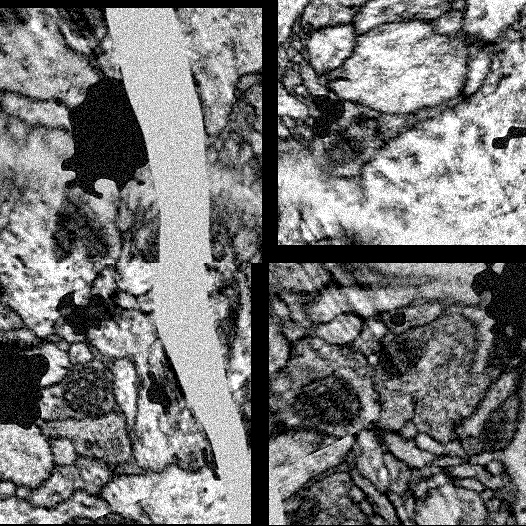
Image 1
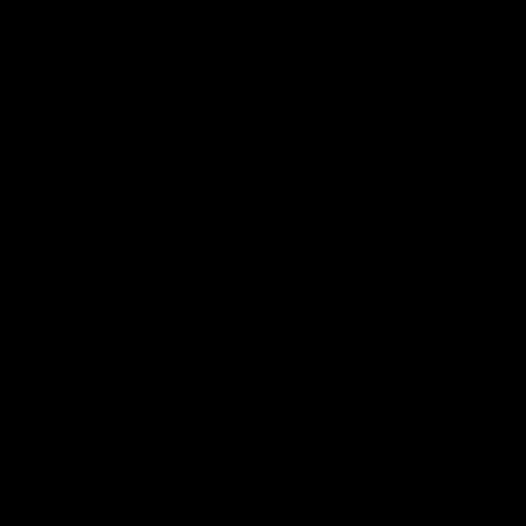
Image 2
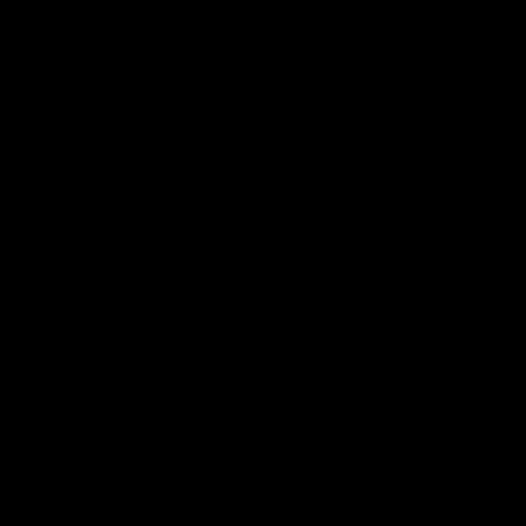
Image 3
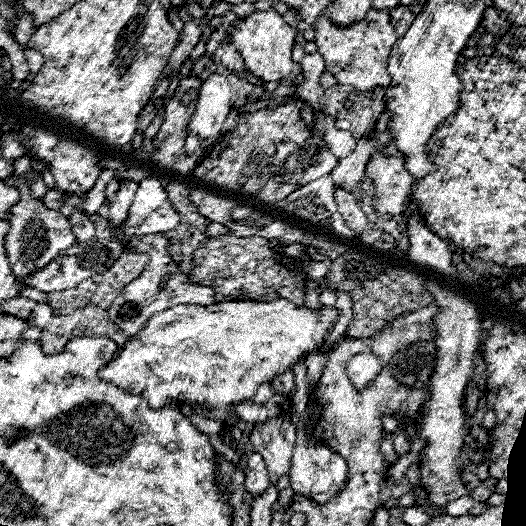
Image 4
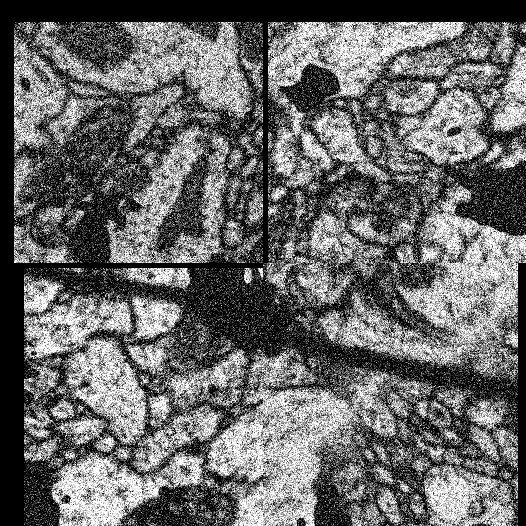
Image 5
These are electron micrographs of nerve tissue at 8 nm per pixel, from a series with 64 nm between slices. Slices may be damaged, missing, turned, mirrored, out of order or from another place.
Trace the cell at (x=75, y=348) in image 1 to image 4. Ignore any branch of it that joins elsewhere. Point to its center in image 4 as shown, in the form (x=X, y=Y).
(x=83, y=229)

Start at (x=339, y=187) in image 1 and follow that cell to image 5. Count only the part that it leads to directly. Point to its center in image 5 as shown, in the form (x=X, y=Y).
(x=407, y=259)

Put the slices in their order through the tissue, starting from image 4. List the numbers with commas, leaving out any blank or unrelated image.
4, 5, 1

